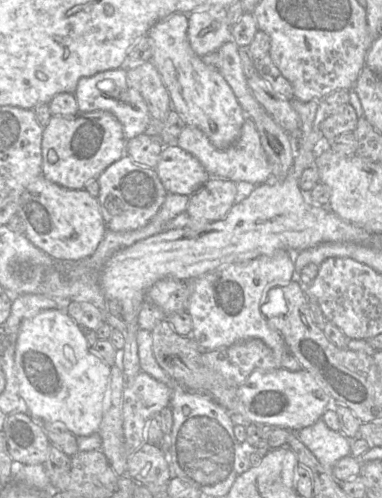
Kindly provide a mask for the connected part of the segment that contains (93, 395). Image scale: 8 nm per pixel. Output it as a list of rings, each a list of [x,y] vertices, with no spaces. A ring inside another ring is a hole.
[[[60,309],[45,310],[23,321],[16,342],[19,393],[38,424],[62,422],[76,437],[99,431],[111,366],[94,352],[83,329]]]

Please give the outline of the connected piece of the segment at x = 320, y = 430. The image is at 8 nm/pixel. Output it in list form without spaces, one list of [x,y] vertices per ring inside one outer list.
[[[322,418],[296,434],[326,472],[332,472],[336,462],[351,453],[351,440],[343,433],[328,428]]]

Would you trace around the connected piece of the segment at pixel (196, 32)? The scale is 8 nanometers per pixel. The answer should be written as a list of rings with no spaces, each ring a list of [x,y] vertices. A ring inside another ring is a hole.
[[[201,8],[191,12],[188,20],[188,41],[199,57],[217,51],[231,39],[232,27],[228,23],[227,8]]]

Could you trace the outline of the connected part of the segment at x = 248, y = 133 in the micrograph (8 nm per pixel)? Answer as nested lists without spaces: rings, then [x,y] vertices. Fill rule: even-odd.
[[[250,117],[245,118],[238,139],[225,149],[213,146],[203,131],[191,125],[183,128],[176,144],[195,156],[209,173],[210,178],[228,179],[235,183],[246,181],[256,186],[269,182],[272,178],[271,166],[262,147],[256,125]]]

